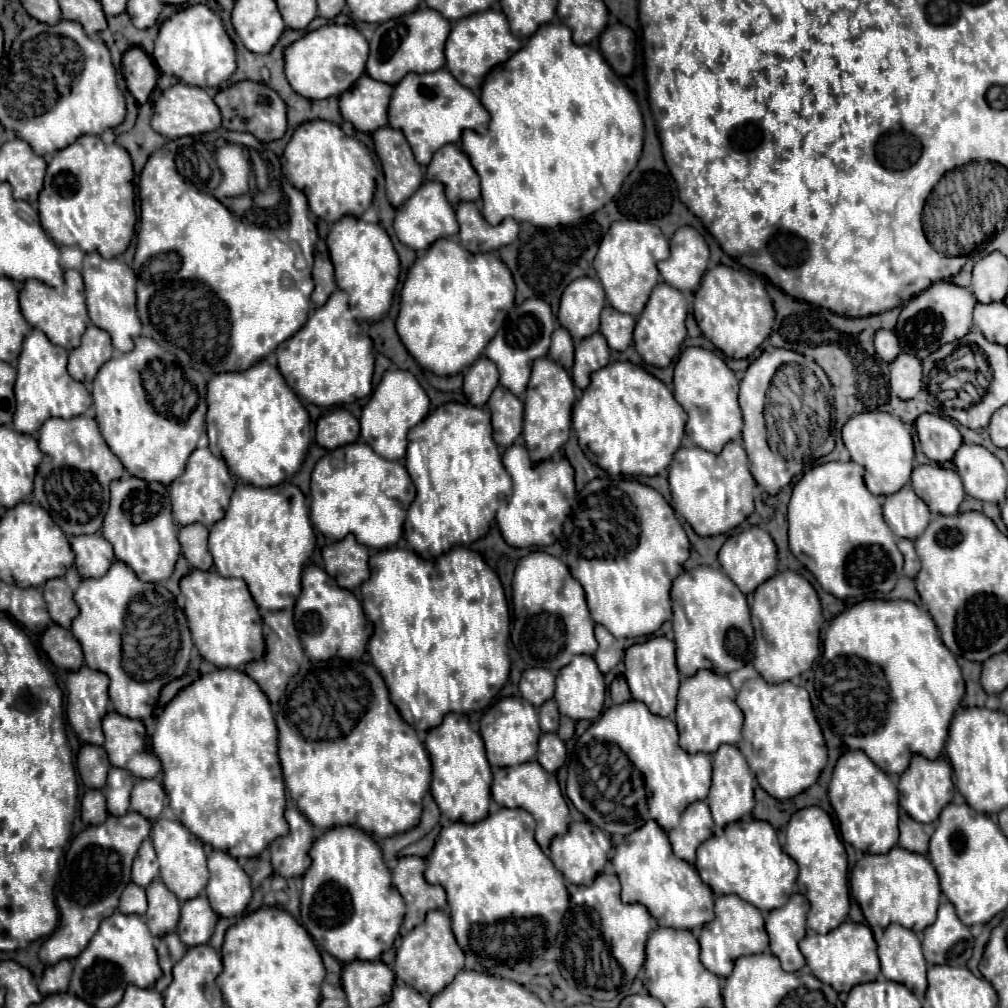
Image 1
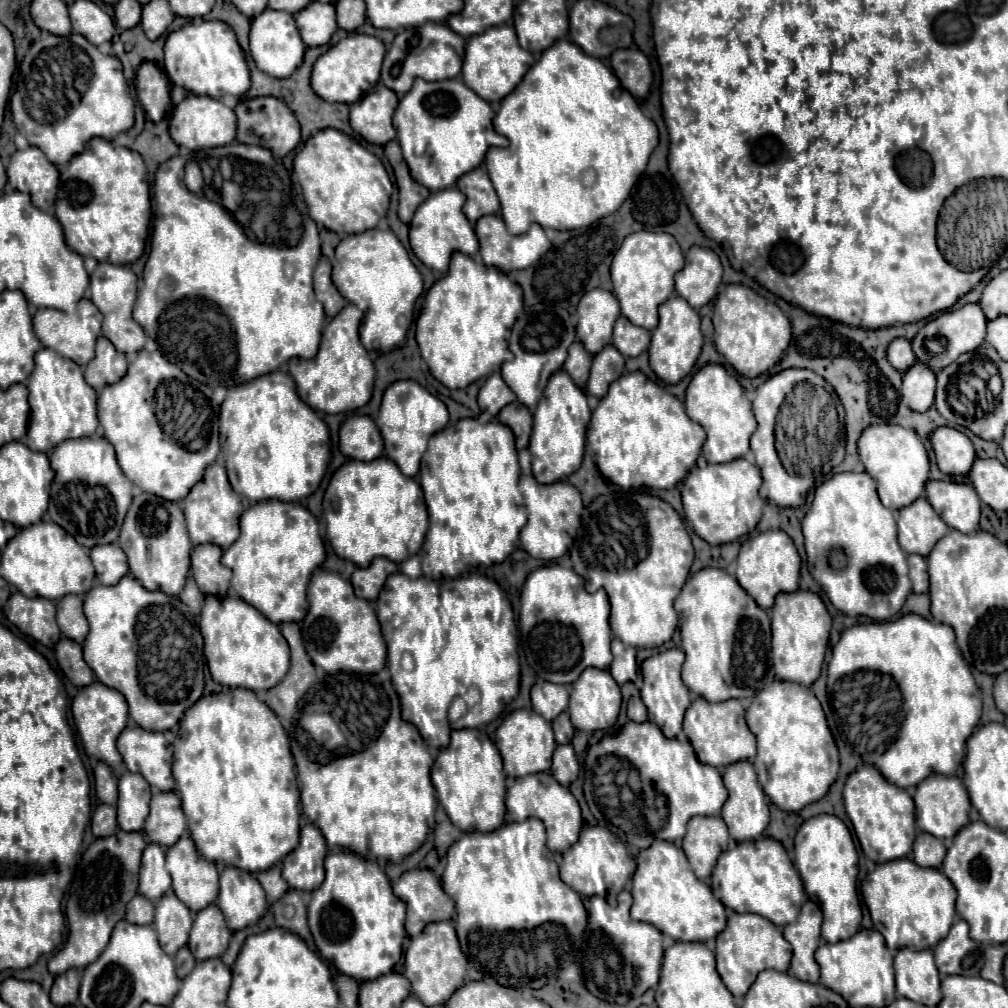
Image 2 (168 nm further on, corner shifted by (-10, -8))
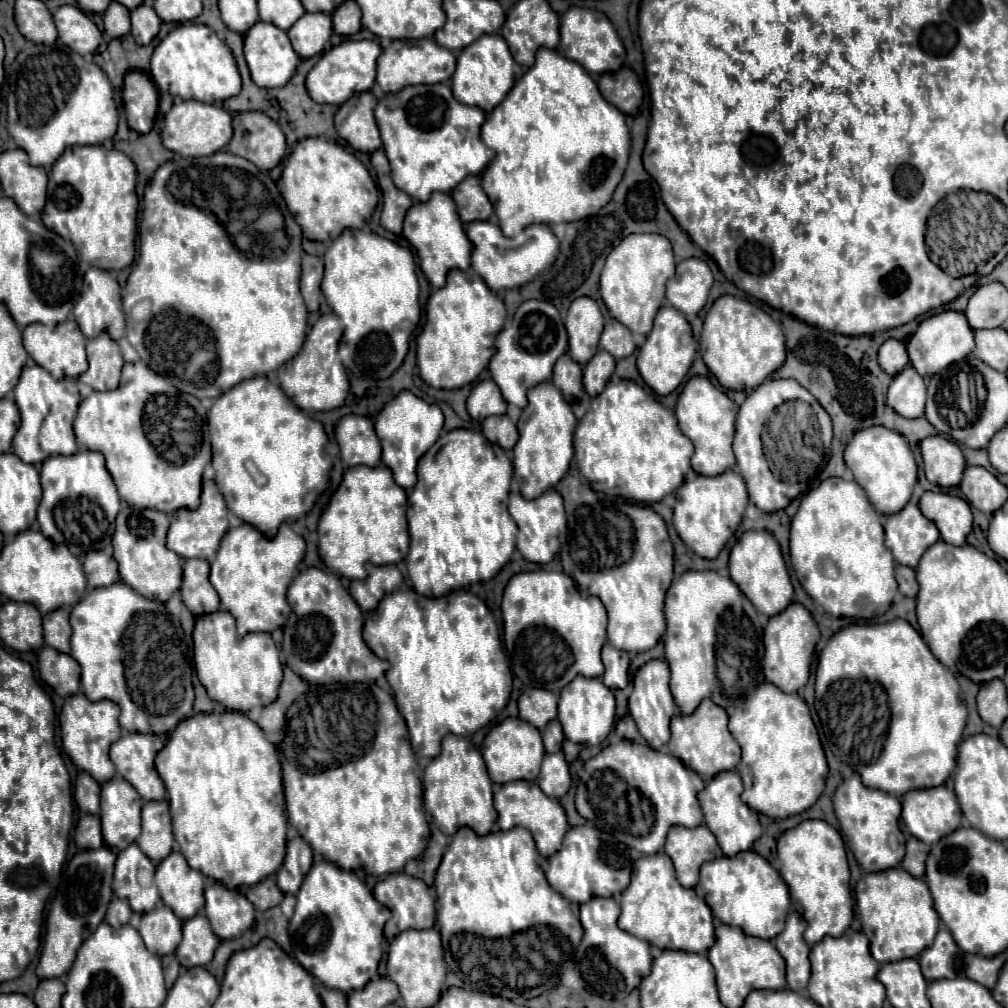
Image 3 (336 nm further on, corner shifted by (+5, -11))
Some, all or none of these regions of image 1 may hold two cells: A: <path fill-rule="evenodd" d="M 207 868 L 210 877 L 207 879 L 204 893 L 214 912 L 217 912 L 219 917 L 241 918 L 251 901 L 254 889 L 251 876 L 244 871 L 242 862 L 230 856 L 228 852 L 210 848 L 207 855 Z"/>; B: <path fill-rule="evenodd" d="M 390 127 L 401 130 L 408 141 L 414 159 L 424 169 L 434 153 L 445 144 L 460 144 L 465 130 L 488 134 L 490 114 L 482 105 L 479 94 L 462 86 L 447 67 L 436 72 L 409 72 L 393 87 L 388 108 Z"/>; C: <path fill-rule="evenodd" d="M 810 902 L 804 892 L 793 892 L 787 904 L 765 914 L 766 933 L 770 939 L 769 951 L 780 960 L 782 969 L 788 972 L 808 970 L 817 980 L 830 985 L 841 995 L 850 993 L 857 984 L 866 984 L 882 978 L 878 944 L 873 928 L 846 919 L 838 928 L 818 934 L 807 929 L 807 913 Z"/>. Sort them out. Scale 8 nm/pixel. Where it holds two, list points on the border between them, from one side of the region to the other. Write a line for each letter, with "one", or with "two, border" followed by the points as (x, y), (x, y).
A: one
B: one
C: two, border (808, 930), (799, 943), (806, 969)

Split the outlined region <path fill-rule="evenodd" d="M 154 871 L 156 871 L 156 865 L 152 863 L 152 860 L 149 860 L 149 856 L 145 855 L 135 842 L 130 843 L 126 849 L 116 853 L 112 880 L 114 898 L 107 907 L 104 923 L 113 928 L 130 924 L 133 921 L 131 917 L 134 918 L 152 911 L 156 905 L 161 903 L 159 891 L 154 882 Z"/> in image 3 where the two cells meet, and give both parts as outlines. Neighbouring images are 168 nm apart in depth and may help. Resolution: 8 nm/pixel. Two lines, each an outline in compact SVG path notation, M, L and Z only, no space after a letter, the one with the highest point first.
M135 842L116 853L112 880L113 896L126 900L135 916L152 911L161 903L154 882L154 871L156 865Z
M112 898L105 912L104 923L113 928L118 928L121 925L132 923L131 917L134 918L135 914L129 903L123 899Z

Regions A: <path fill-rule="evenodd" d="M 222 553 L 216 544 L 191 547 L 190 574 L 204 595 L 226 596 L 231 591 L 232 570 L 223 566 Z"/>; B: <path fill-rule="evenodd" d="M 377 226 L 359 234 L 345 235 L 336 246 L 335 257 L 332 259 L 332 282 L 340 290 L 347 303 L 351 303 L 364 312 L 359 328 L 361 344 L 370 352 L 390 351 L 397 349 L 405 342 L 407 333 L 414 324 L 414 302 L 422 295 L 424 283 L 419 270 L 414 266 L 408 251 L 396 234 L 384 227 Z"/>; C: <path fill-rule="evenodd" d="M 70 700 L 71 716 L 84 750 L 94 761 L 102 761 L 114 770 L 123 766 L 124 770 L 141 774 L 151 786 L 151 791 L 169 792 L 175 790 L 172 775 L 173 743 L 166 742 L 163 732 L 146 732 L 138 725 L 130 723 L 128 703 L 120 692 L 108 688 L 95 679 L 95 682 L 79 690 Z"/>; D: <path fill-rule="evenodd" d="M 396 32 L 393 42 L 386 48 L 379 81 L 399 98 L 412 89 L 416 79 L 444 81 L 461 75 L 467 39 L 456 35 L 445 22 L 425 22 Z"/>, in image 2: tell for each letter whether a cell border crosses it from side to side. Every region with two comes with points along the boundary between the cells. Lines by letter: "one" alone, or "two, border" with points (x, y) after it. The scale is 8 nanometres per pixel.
A: one
B: one
C: two, border (130, 723), (119, 732), (116, 739), (116, 748), (121, 755), (122, 765)
D: one

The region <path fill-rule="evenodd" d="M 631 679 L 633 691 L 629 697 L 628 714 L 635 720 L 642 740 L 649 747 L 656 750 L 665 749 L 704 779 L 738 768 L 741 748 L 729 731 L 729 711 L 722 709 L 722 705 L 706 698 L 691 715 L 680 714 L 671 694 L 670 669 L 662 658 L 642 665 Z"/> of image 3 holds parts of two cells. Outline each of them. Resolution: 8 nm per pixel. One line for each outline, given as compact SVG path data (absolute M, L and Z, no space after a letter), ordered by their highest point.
M653 659L648 661L635 675L631 677L633 691L629 697L628 714L635 720L637 730L641 738L649 747L662 750L666 748L670 739L670 721L677 714L673 694L671 694L670 669L664 659Z
M706 698L691 715L677 712L670 721L670 739L665 751L680 759L681 763L696 771L704 779L713 778L723 771L733 771L741 761L741 748L728 728L729 711L712 699Z

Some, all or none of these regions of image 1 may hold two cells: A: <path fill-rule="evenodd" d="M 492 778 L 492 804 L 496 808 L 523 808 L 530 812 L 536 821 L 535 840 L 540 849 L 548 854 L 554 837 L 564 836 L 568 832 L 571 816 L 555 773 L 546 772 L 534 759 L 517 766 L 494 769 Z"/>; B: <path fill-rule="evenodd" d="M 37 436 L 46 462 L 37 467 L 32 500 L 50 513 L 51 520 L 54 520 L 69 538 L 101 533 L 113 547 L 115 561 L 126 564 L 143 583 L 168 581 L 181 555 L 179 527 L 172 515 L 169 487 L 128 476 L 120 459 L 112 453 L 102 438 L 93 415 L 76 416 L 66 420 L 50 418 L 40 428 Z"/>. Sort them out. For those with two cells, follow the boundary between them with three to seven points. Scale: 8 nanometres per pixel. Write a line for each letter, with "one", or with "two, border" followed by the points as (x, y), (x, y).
A: one
B: two, border (127, 476), (115, 479), (108, 486), (110, 495), (108, 507), (100, 528), (101, 532)

